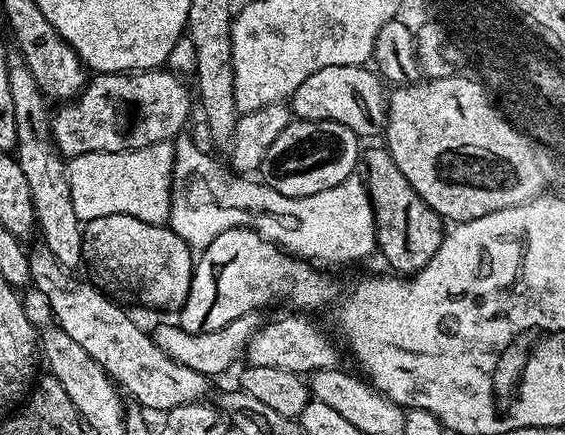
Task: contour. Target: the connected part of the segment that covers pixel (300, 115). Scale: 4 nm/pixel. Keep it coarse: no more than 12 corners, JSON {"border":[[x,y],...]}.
{"border":[[365,65],[323,67],[299,83],[299,121],[378,136],[387,89]]}

